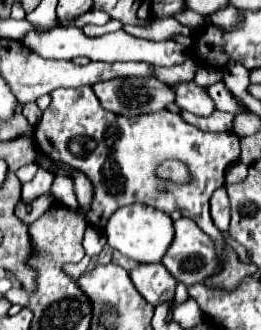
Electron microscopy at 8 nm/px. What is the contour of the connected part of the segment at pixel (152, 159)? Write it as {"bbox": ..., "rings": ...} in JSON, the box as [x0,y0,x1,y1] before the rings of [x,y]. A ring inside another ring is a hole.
{"bbox":[36,87,240,257],"rings":[[[92,87],[54,89],[50,97],[52,103],[36,125],[38,147],[46,149],[46,137],[50,155],[76,167],[90,179],[94,187],[90,209],[86,214],[80,208],[77,210],[88,225],[104,229],[110,215],[122,205],[130,203],[150,203],[164,213],[172,213],[178,209],[186,211],[186,215],[194,219],[198,227],[216,241],[218,257],[222,255],[224,237],[212,223],[208,201],[212,193],[224,183],[226,167],[240,155],[240,137],[236,133],[208,133],[186,123],[178,113],[170,111],[158,111],[130,119],[114,115],[102,109]],[[166,159],[182,161],[190,171],[190,181],[184,185],[162,181],[156,169]]]}

